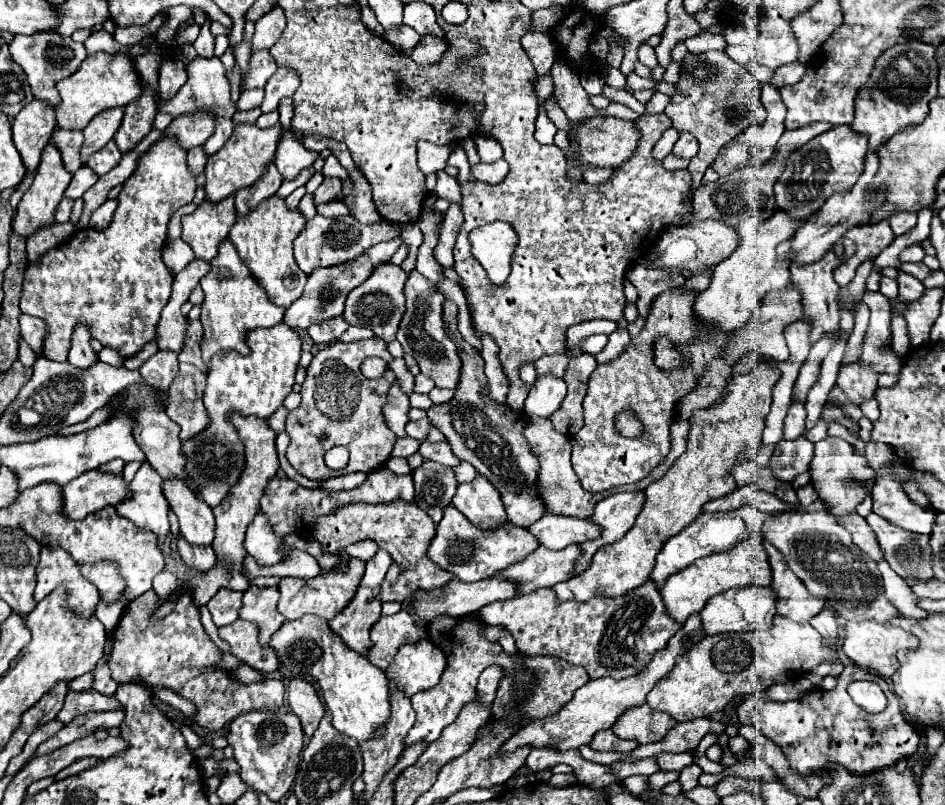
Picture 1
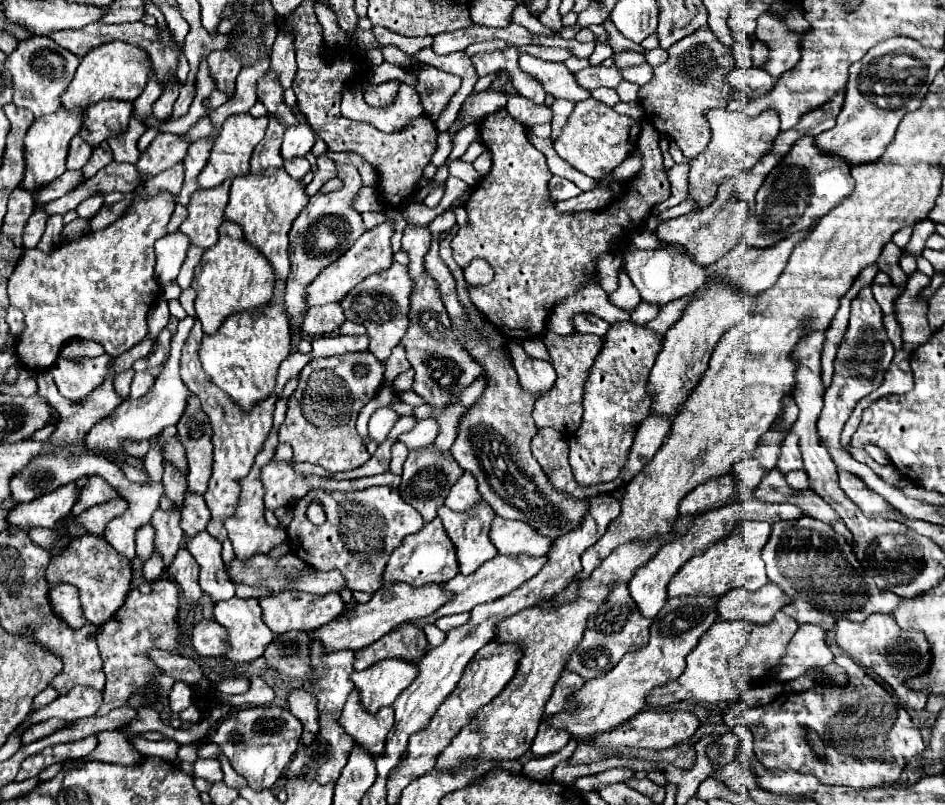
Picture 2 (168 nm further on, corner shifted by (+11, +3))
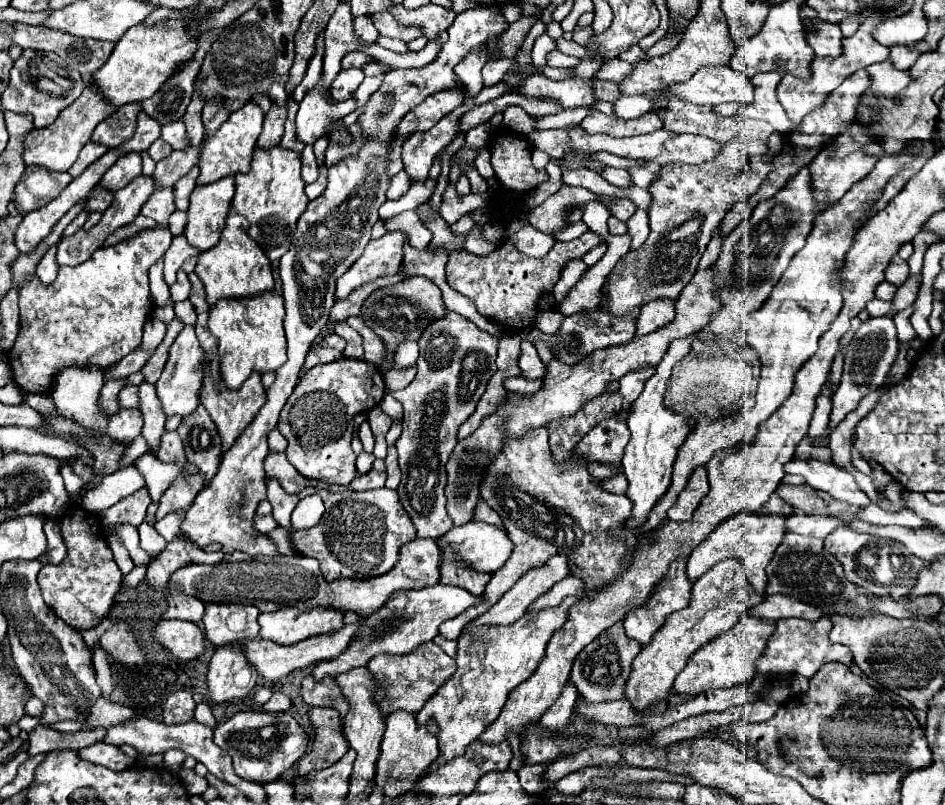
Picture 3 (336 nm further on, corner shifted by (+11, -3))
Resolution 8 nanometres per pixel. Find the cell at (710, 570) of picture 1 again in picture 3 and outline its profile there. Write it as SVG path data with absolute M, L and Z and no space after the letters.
M773 495L761 509L757 509L753 513L743 511L743 513L737 513L737 515L729 517L703 543L699 543L699 547L693 549L693 553L689 555L689 561L687 561L689 579L697 581L715 563L719 563L723 559L729 559L729 557L737 557L745 563L745 571L747 571L747 577L749 577L753 589L757 593L765 593L765 587L767 587L765 567L771 563L775 549L783 543L783 539L787 535L785 521L793 515L793 511L795 509L789 503L785 503L783 499Z

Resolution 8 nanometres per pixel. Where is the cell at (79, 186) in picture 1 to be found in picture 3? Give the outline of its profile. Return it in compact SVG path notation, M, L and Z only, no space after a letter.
M27 167L13 193L17 211L21 215L27 215L29 211L43 207L45 203L55 199L67 183L69 183L67 173L47 171L45 167Z

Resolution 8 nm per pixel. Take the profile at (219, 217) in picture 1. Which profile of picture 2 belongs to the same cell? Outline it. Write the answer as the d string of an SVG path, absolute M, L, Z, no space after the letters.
M225 181L221 183L221 187L213 187L207 191L197 189L191 195L191 201L187 205L189 215L179 227L179 231L189 237L191 245L209 249L217 243L217 229L223 223L223 209L229 201L229 185L231 181Z

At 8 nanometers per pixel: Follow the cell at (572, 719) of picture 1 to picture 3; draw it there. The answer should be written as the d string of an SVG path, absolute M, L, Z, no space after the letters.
M725 559L711 567L703 577L693 583L691 605L685 611L677 611L677 615L669 615L665 627L661 627L661 631L657 631L657 635L653 637L653 643L641 649L641 653L635 657L633 671L625 687L625 699L637 711L643 711L655 701L665 699L677 673L683 671L689 657L717 635L729 631L737 623L737 619L749 611L749 607L755 607L763 599L765 595L753 591L745 575L743 561Z

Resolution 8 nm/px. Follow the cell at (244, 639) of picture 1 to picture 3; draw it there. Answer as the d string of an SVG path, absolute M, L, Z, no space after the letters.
M159 621L153 639L181 661L191 661L205 653L205 635L189 621Z

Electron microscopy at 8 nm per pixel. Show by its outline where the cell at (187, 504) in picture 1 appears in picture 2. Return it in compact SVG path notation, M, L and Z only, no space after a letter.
M199 531L197 535L185 539L185 547L201 567L199 585L211 597L211 601L217 603L231 599L235 595L235 583L231 581L221 559L221 541L211 537L207 531Z

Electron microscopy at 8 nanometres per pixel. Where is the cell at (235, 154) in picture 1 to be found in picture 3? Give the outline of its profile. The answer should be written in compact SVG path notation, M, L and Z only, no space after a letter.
M247 101L239 111L233 111L229 115L229 119L203 141L201 147L201 155L199 155L199 177L197 177L197 185L207 185L213 183L221 177L227 175L237 175L237 173L245 173L249 171L251 165L251 155L255 151L257 139L261 135L261 127L263 127L263 111L259 105L255 105L253 101Z

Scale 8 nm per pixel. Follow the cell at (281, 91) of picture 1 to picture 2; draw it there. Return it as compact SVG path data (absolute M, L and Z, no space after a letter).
M279 33L273 45L273 55L271 55L271 67L273 73L277 73L279 83L283 85L283 89L289 89L287 85L291 85L295 71L297 71L297 63L295 63L295 53L293 53L293 39L289 37L289 33Z

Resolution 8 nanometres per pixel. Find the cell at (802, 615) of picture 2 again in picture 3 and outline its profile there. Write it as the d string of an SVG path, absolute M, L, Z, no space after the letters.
M829 617L817 619L817 621L807 621L800 618L777 621L777 629L769 637L765 653L755 663L757 675L765 675L767 679L775 677L775 675L803 675L803 677L811 679L819 671L819 667L823 667L825 663L837 661L837 663L843 663L845 667L851 667L853 657L851 657L849 647L831 643L829 641L829 627L831 627Z

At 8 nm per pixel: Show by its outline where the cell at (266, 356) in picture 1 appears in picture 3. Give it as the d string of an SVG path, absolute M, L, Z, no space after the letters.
M265 291L249 299L221 299L211 307L209 331L219 339L221 377L229 389L237 389L251 371L277 371L285 363L285 331L283 331L283 299L275 291Z

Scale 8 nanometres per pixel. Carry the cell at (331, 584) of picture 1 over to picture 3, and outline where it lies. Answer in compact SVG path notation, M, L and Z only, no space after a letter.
M283 607L273 613L259 615L261 637L279 645L293 645L303 639L335 633L343 627L343 613L315 607L313 611L297 611L295 607Z

